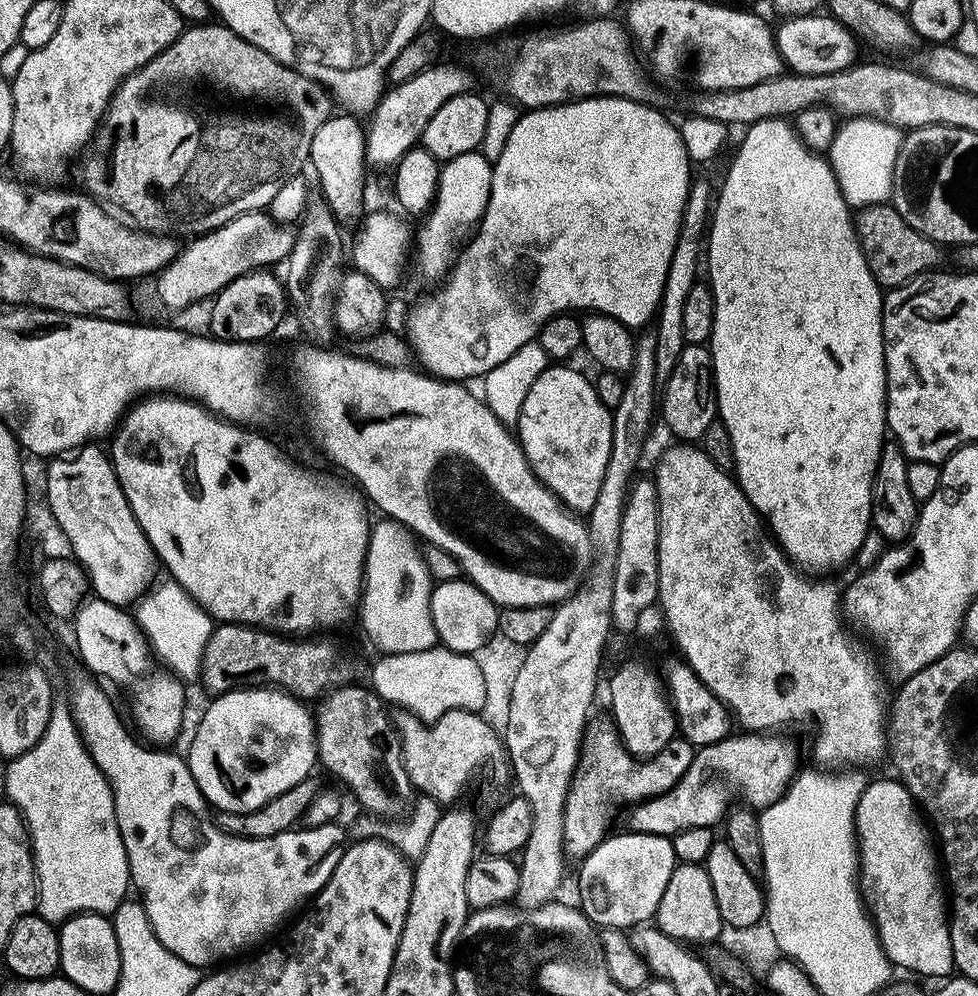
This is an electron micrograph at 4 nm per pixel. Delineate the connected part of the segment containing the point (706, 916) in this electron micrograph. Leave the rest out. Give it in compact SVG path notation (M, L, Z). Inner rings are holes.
M677 863L676 869L670 874L670 882L666 882L666 890L662 890L662 902L658 902L654 924L670 938L688 946L718 941L725 923L718 914L714 886L710 886L710 874L703 863Z

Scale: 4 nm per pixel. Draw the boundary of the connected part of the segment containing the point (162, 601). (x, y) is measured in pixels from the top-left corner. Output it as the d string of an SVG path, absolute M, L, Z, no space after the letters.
M157 583L135 605L134 619L147 636L151 651L158 657L159 663L161 660L165 664L161 665L180 680L195 681L200 674L202 654L206 650L206 642L212 633L214 621L208 611L182 585L167 583Z

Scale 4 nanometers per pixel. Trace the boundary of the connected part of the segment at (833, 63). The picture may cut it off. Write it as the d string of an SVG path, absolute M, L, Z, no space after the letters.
M813 14L811 16L789 16L781 19L780 29L775 29L777 50L783 63L793 73L801 76L821 76L831 72L843 72L857 63L857 39L844 25L838 23L830 14Z

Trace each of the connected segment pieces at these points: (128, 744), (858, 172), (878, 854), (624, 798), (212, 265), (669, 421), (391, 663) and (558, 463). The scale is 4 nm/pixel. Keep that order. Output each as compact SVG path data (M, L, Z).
M74 677L72 688L76 693L73 694L72 698L70 697L71 712L80 730L80 736L84 739L90 758L94 758L98 770L102 770L102 774L114 794L114 814L118 818L118 830L122 834L122 846L126 846L128 875L135 891L136 888L140 891L138 896L148 915L149 924L166 950L172 951L178 958L184 959L188 964L192 964L201 970L207 969L207 964L217 963L216 965L219 965L224 962L219 962L219 960L224 960L227 956L236 956L243 948L248 948L251 944L258 943L263 936L270 935L299 904L304 903L307 899L308 901L313 899L320 892L322 886L329 881L330 874L334 872L335 866L341 861L348 842L348 838L346 838L346 834L340 826L341 823L335 822L320 827L289 829L282 834L274 834L270 838L262 838L261 840L251 840L245 836L231 836L229 832L220 827L214 816L211 816L213 813L210 811L210 805L204 799L202 790L198 790L198 782L194 782L194 774L190 774L187 759L181 753L179 756L176 752L155 752L152 748L143 748L130 733L124 732L115 706L108 701L107 694L90 677Z
M871 116L848 118L836 129L836 136L826 151L826 159L832 165L838 186L842 190L844 200L853 210L868 208L872 204L883 204L891 197L894 166L900 153L901 129L895 128L885 120L874 120Z
M891 779L876 780L873 784L872 781L865 783L864 793L861 794L856 807L860 894L871 915L872 923L876 926L882 950L895 967L905 968L908 972L917 972L920 976L944 978L953 971L954 965L948 929L950 912L946 907L946 892L942 887L942 872L938 867L934 836L906 786L900 783L899 779Z
M593 719L590 724L592 745L587 745L586 759L572 773L572 784L564 803L564 851L569 857L589 856L609 835L612 811L623 804L635 806L656 796L663 795L686 774L694 753L694 745L688 740L671 740L658 755L651 758L631 756L620 741L620 734L611 719Z
M267 211L244 212L221 228L199 235L191 241L193 244L188 249L180 250L155 277L156 296L168 308L184 308L188 303L207 301L234 282L234 278L276 266L272 264L279 260L280 263L287 261L292 253L293 239L293 229L282 226Z
M685 343L682 354L678 354L678 362L670 374L670 378L663 381L662 395L658 400L658 412L664 415L664 424L677 436L680 442L703 441L706 430L717 423L718 409L716 407L716 379L712 373L712 349L703 344Z
M443 646L409 654L385 653L372 670L370 686L381 700L407 709L427 724L437 720L448 711L464 709L479 713L486 702L486 684L481 669L469 653L451 651Z
M553 363L530 386L522 414L514 426L532 473L577 514L592 511L610 462L612 414L596 393L596 385L576 368Z

